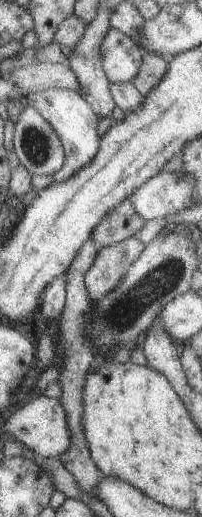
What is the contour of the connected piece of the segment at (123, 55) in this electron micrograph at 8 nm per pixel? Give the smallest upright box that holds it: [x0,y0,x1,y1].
[99,29,143,83]

